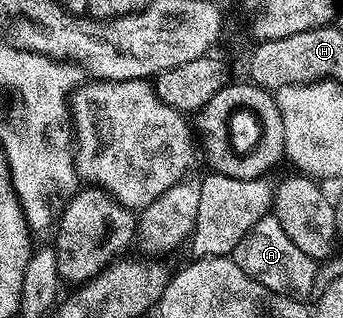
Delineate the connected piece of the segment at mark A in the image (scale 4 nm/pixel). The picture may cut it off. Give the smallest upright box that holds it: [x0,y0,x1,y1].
[232,213,317,301]

